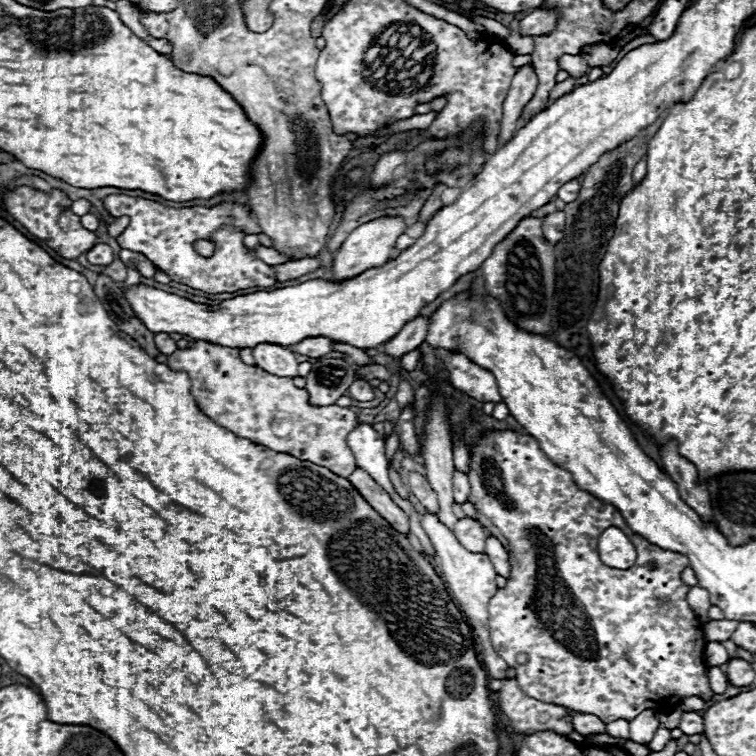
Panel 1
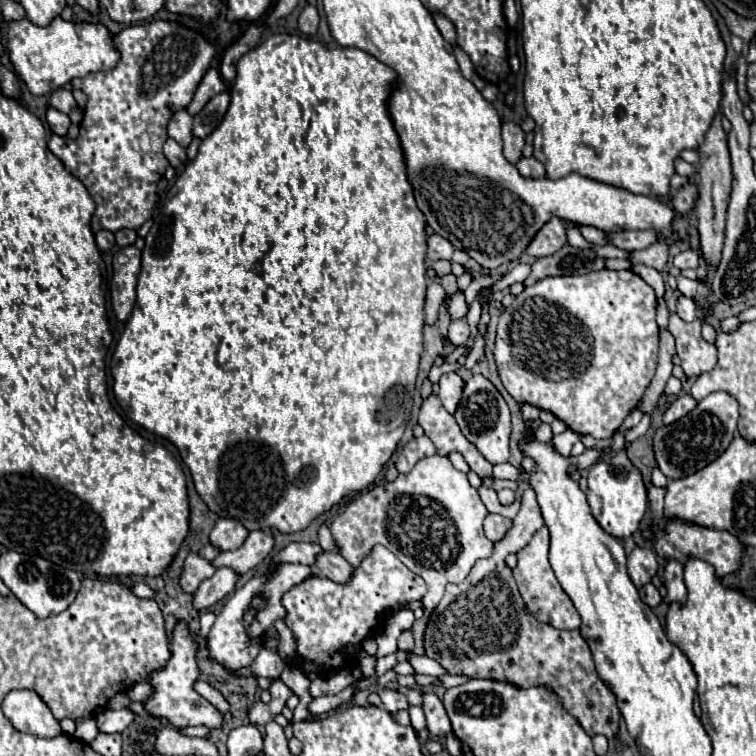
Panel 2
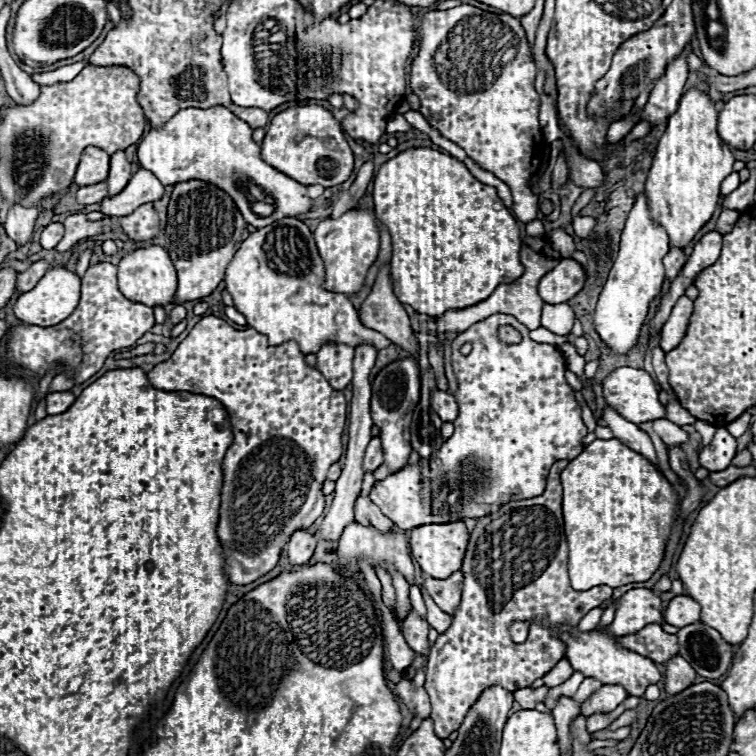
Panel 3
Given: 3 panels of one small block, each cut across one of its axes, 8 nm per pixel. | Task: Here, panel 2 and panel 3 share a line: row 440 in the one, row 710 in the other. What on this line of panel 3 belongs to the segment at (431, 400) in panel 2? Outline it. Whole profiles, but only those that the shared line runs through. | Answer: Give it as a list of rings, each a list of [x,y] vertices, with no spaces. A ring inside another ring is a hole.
[[[558,460],[550,468],[548,486],[542,496],[534,496],[528,500],[508,502],[502,504],[496,512],[478,518],[476,528],[470,534],[470,544],[466,550],[466,564],[462,566],[464,572],[464,588],[462,588],[462,602],[458,604],[456,612],[452,614],[452,624],[446,632],[438,636],[438,640],[432,644],[426,664],[426,690],[432,702],[432,714],[434,720],[434,732],[438,738],[448,738],[460,724],[464,722],[464,716],[468,714],[468,708],[480,698],[480,692],[490,686],[502,686],[504,690],[520,690],[528,688],[534,680],[542,678],[546,672],[550,672],[566,652],[566,644],[554,634],[556,626],[576,626],[586,612],[592,608],[598,608],[602,600],[612,596],[612,588],[608,586],[596,586],[586,592],[578,592],[570,586],[568,572],[566,572],[566,560],[568,560],[568,544],[564,536],[564,522],[562,522],[562,486],[560,486],[560,472],[568,466],[570,460]],[[496,518],[508,518],[504,526],[498,532],[488,534],[488,524]],[[476,560],[476,564],[468,564]],[[514,620],[530,622],[528,638],[524,644],[514,644],[508,634],[508,626]]]

